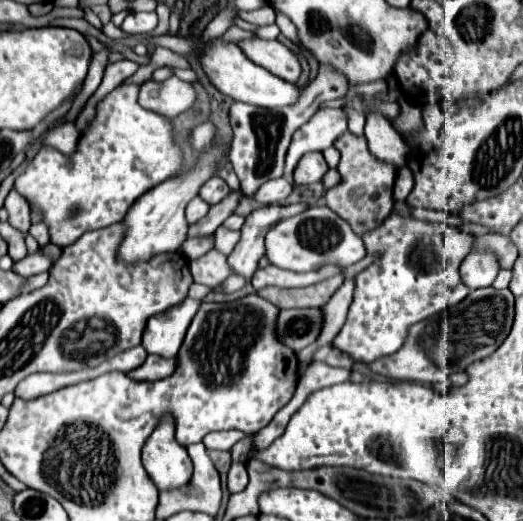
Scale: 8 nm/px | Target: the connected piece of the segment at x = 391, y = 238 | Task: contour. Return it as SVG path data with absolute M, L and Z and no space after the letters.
M393 212L379 228L363 234L363 242L367 246L367 252L379 252L381 258L357 274L353 301L341 332L333 338L333 346L349 354L355 362L369 364L383 356L395 354L407 340L407 332L413 324L437 312L443 312L449 306L459 304L469 294L469 288L459 278L459 264L469 254L473 236L463 234L457 228L451 228L447 224L401 218Z

